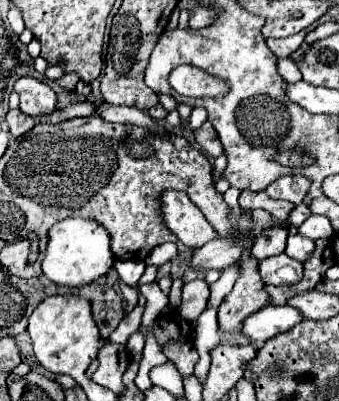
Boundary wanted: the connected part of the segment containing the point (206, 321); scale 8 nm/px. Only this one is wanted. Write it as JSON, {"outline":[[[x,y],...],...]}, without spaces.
{"outline":[[[210,308],[210,310],[202,312],[198,316],[198,320],[192,322],[192,342],[194,342],[199,354],[199,360],[194,368],[194,375],[203,384],[210,367],[210,350],[220,342],[216,310]]]}

